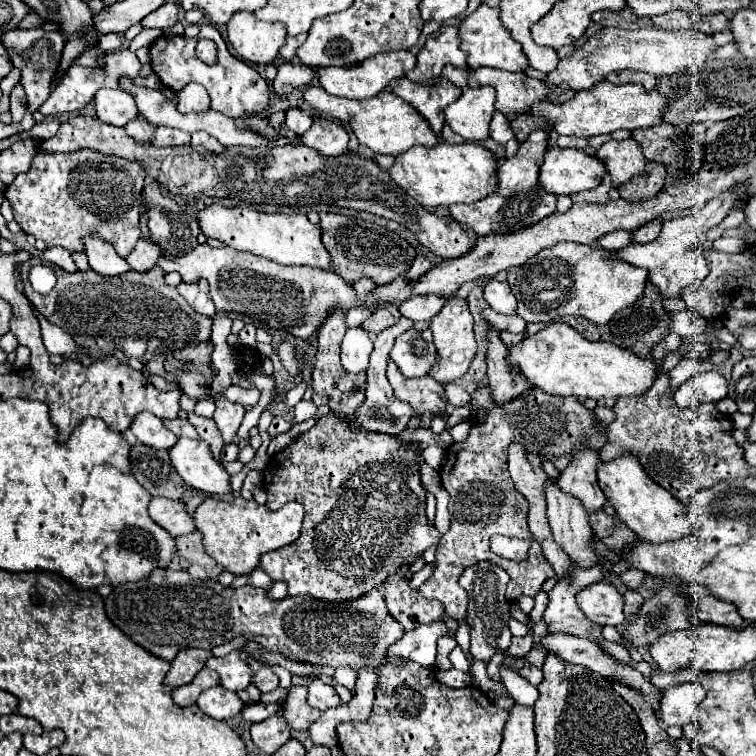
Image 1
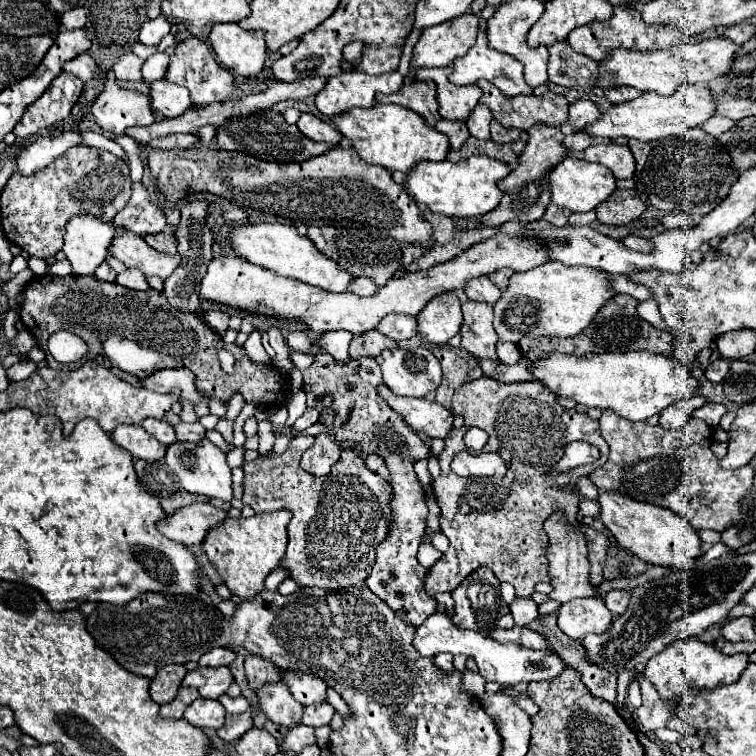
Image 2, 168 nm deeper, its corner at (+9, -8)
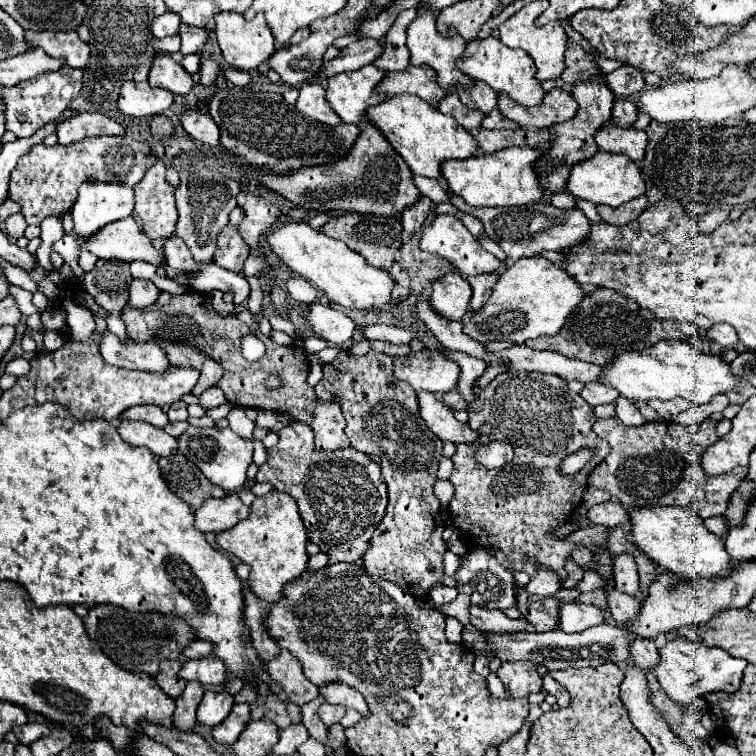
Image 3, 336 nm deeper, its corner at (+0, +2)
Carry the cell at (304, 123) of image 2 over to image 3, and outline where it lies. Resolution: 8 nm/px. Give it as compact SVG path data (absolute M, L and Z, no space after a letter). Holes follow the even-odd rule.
M306 82L300 86L300 96L296 100L296 108L318 122L324 122L328 126L338 126L342 120L336 116L336 112L332 112L332 108L328 108L324 94L326 94L326 90L322 88L322 84Z

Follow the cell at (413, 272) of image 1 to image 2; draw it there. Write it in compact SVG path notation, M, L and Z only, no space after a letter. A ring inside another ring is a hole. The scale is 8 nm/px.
M405 244L405 250L403 250L403 264L405 266L409 266L409 264L413 264L413 262L417 262L421 256L423 256L423 248L419 246L419 244Z

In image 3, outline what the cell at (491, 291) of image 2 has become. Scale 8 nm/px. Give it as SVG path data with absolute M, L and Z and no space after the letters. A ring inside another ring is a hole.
M440 214L436 216L430 226L424 228L424 234L420 238L420 250L428 254L436 254L450 262L462 276L476 276L476 274L490 274L490 272L502 272L502 264L498 258L490 252L486 252L480 242L466 230L466 226L452 214Z

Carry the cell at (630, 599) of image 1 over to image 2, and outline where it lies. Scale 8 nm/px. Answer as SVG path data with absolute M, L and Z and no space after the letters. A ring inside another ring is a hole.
M611 590L611 592L605 594L605 606L607 606L609 612L615 614L615 616L625 614L627 604L629 604L629 594L627 594L625 590Z

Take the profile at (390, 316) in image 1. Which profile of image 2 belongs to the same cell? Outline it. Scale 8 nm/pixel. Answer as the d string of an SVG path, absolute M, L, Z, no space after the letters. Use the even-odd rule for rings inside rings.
M369 330L367 334L359 334L351 340L351 358L361 358L361 356L379 356L385 348L395 348L397 342L381 334L379 330Z

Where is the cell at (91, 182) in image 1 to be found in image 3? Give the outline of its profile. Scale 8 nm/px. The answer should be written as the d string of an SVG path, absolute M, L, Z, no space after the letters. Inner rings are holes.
M100 136L100 138L86 138L80 142L72 142L68 146L32 146L28 154L24 154L16 168L12 170L10 178L10 192L8 198L22 206L22 216L26 224L40 224L46 216L56 214L62 216L68 212L76 200L78 186L84 178L94 176L98 180L124 180L126 186L136 186L148 168L152 166L150 146L146 142L132 140L130 136ZM58 166L62 170L56 168ZM72 178L72 180L70 180Z

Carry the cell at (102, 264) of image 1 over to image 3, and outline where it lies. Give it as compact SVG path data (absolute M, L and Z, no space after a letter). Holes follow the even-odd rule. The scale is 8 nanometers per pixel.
M88 178L80 186L72 206L74 230L80 238L88 238L102 226L122 220L134 212L134 190L126 184L100 182Z

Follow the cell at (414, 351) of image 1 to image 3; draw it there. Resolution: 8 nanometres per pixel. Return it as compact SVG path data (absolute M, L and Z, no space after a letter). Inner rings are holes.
M430 348L410 354L408 358L398 358L394 372L398 380L408 382L414 390L426 392L450 392L460 378L458 364Z

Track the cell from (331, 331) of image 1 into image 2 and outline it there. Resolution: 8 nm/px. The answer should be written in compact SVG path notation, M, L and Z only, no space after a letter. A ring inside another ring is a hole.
M317 352L315 362L303 370L303 390L307 394L307 406L319 412L331 410L335 412L333 432L337 440L353 440L361 444L361 450L367 454L379 454L385 458L385 464L391 472L389 482L393 484L393 524L385 542L377 546L377 560L367 578L369 590L377 594L403 622L411 626L419 626L437 610L437 602L429 598L423 590L423 582L427 570L417 562L417 548L421 544L421 536L425 532L425 490L419 484L413 462L419 458L427 458L427 446L419 440L419 436L403 422L399 414L395 414L385 400L377 396L377 384L381 384L381 368L373 358L351 360L345 368L339 368L331 354Z

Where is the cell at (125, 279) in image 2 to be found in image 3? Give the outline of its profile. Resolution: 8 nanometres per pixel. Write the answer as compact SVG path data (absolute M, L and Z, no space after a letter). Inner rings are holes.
M134 280L130 286L130 306L132 308L148 308L152 306L160 296L160 288L154 282L148 280Z

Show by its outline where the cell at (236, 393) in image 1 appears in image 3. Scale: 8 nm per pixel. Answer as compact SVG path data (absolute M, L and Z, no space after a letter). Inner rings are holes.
M108 330L100 334L100 354L108 364L116 364L122 368L132 368L132 370L148 370L148 372L158 372L170 366L168 358L162 354L162 350L156 348L154 342L134 342L126 338L122 342L118 336L112 336Z

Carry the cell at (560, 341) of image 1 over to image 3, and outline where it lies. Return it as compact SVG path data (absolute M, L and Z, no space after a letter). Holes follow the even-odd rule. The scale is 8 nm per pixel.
M670 340L658 342L644 352L624 352L606 366L602 382L614 386L620 396L636 402L648 402L650 398L672 400L686 398L694 404L706 404L716 394L726 394L736 388L736 378L728 362L718 354L704 354L692 342Z

